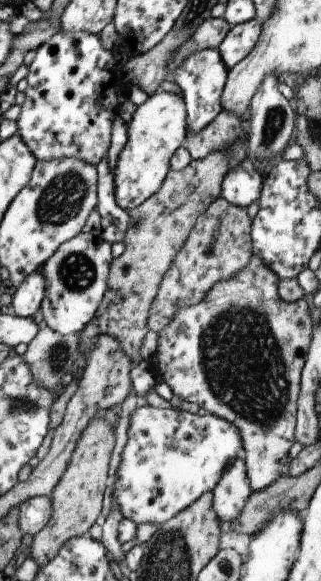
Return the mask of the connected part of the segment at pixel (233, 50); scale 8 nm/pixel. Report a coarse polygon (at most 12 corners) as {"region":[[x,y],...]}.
{"region":[[256,18],[229,28],[217,46],[227,70],[255,47]]}

